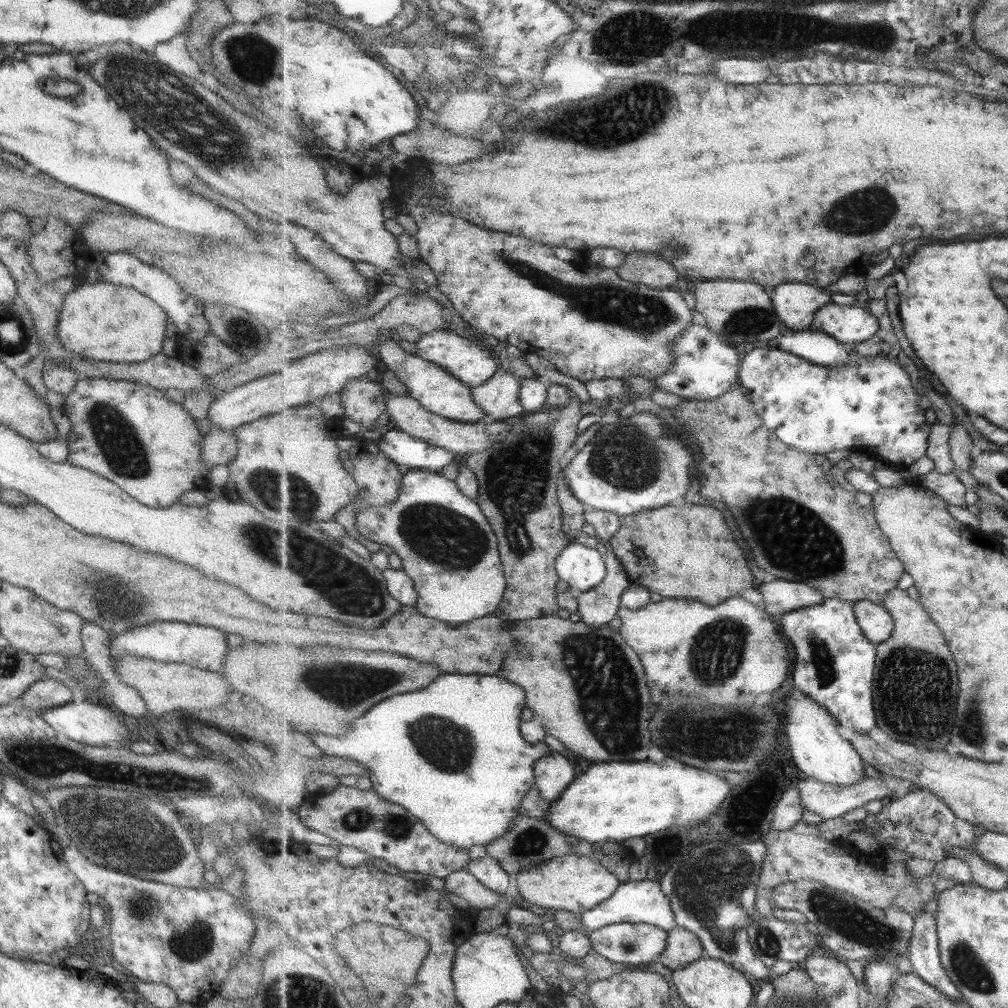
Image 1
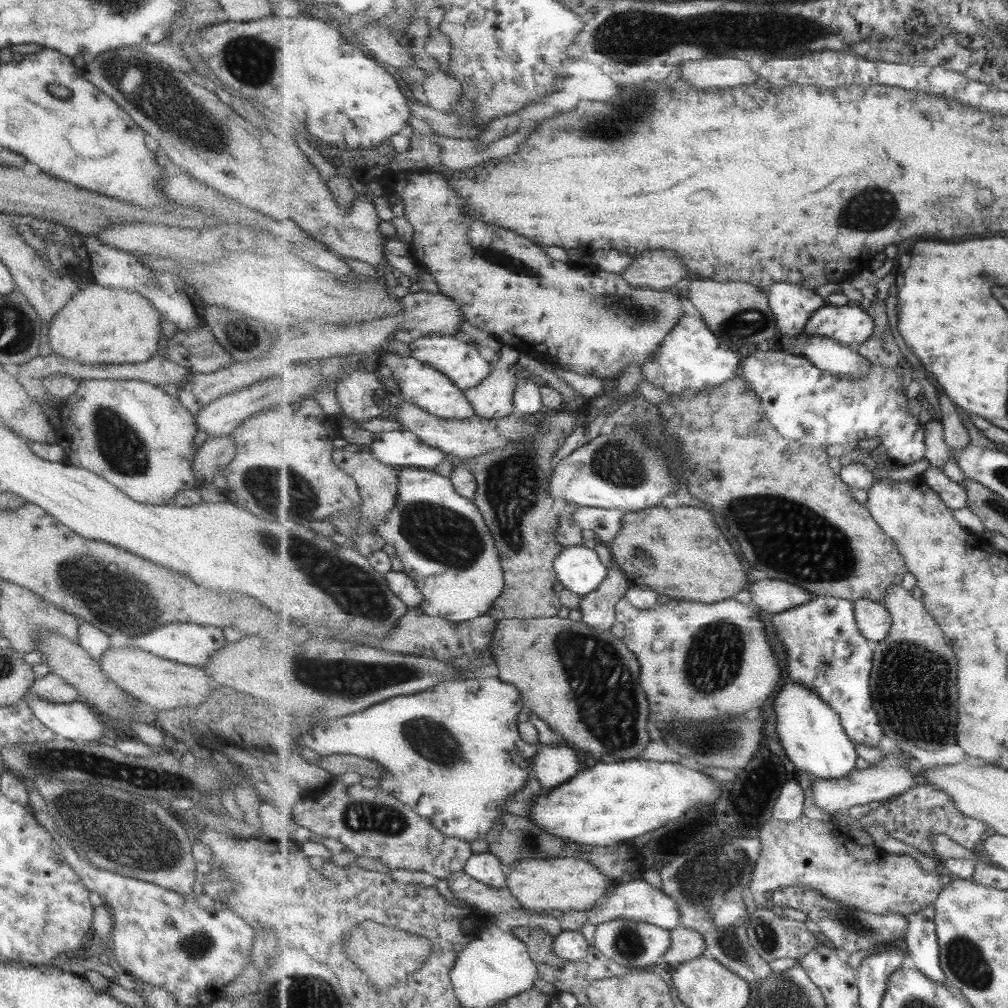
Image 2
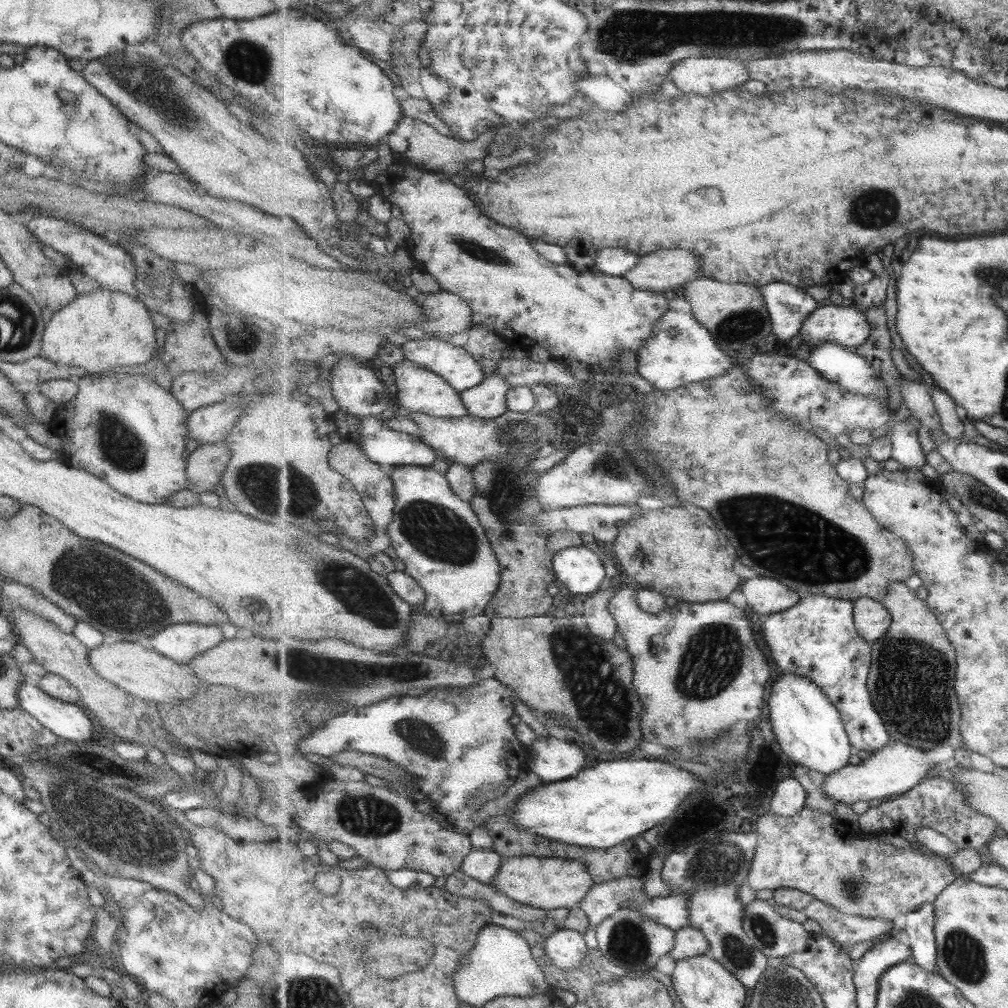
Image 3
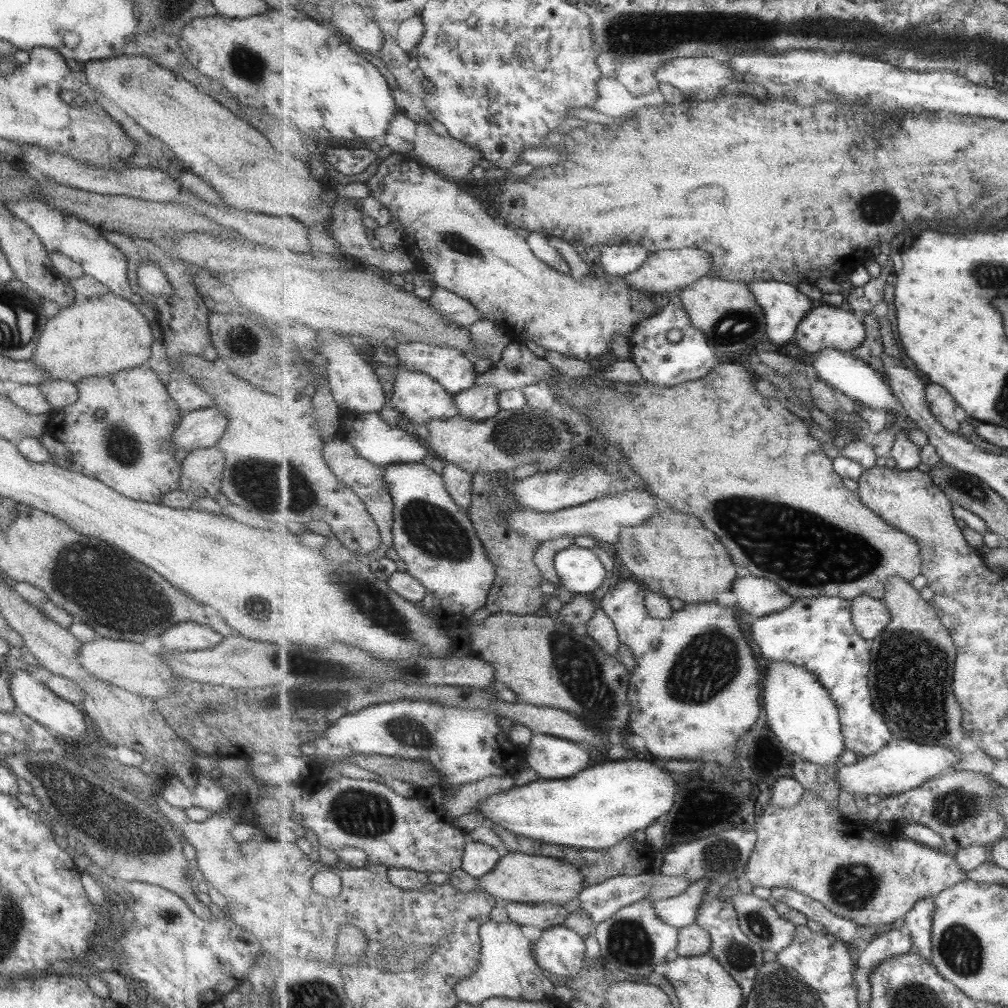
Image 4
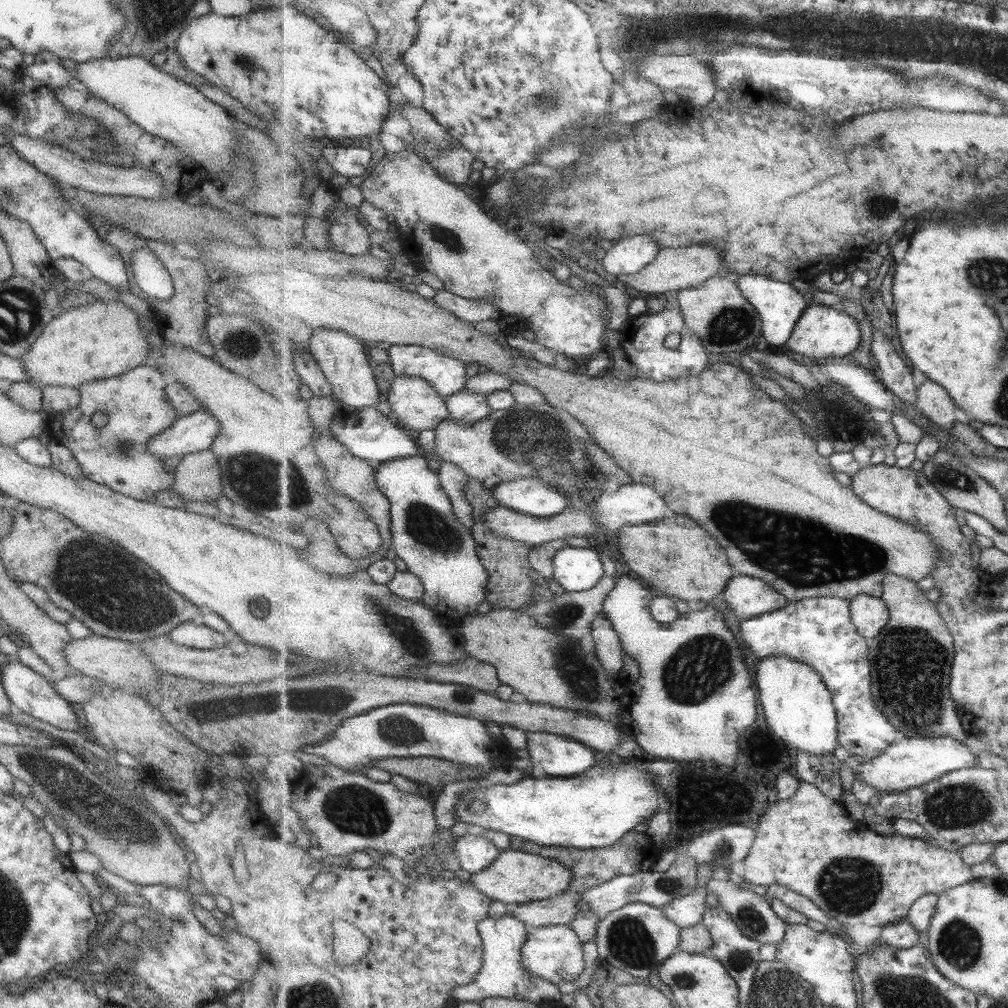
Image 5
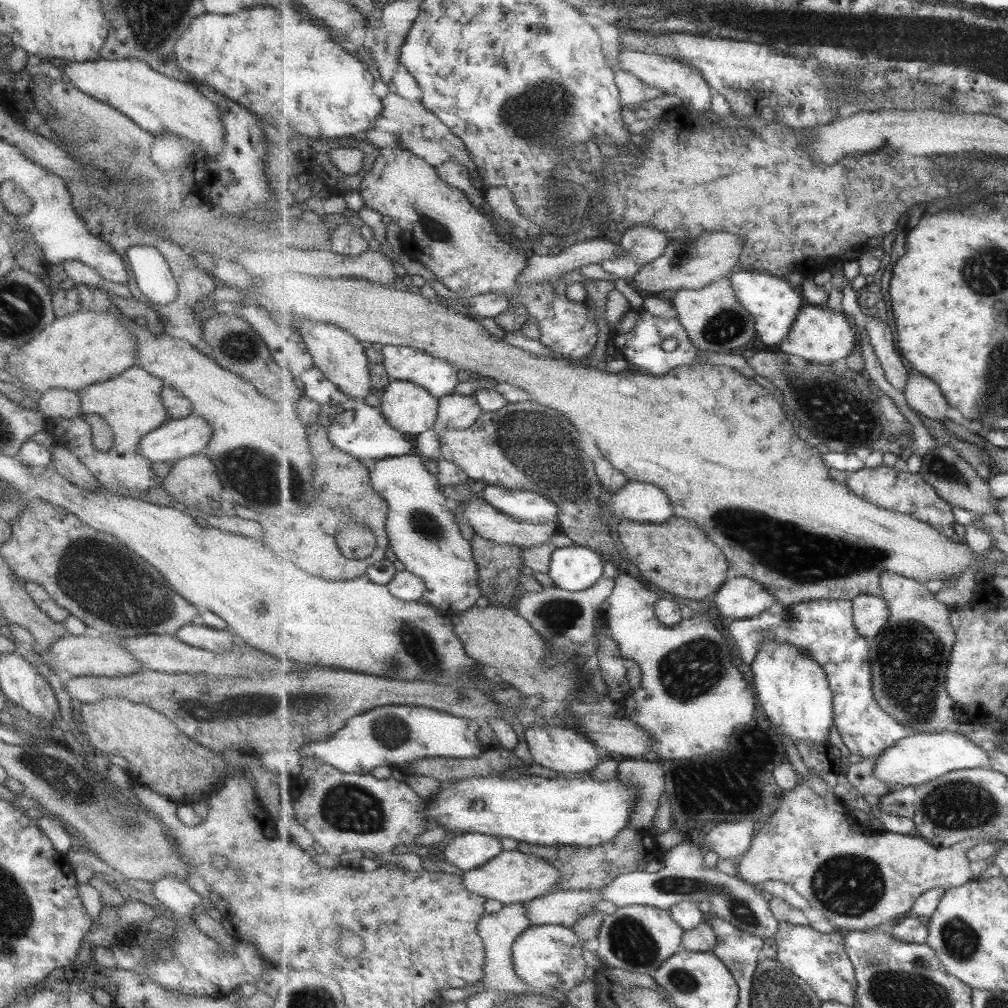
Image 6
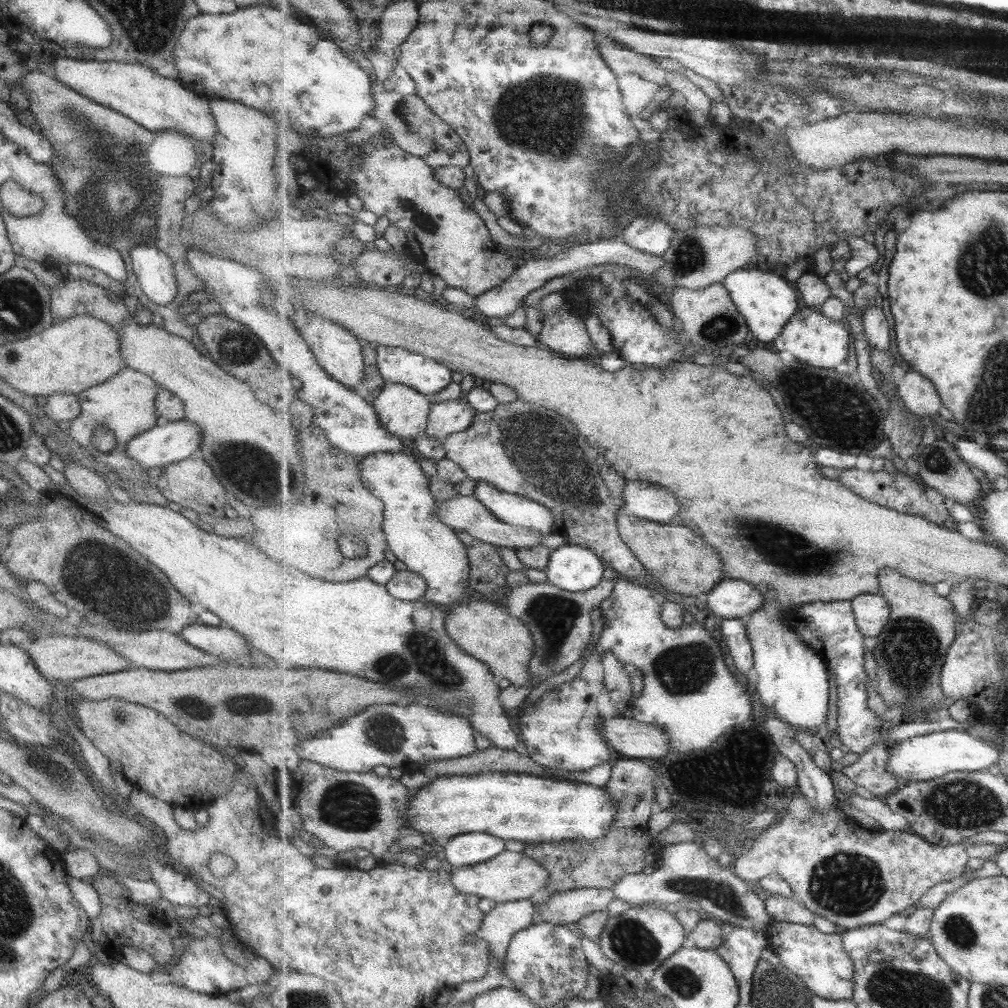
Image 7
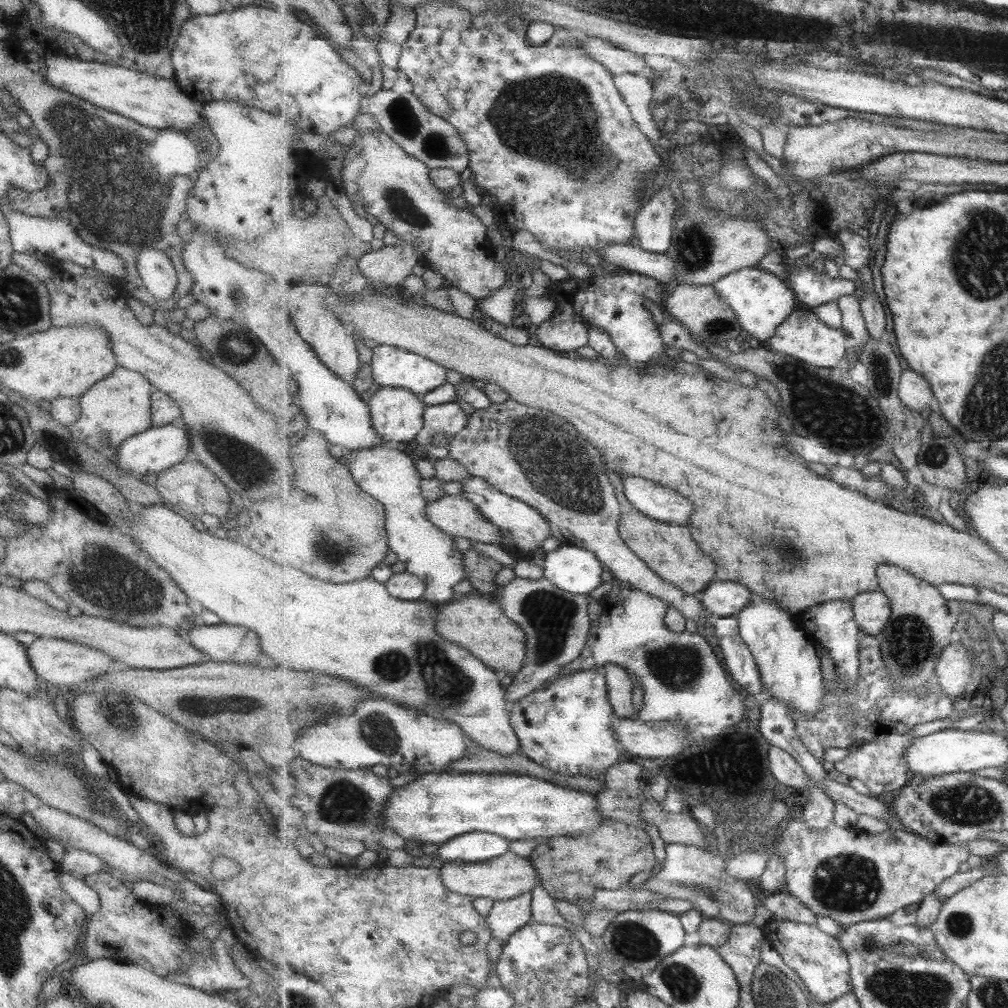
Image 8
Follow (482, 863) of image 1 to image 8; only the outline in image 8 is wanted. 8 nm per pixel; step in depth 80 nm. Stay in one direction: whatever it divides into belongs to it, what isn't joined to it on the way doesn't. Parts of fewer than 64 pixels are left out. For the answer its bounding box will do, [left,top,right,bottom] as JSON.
[434,833,511,863]

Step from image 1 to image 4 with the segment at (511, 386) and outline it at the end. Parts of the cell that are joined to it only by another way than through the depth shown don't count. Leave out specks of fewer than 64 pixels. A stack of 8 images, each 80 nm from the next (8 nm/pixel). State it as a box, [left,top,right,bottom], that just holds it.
[455,386,501,421]

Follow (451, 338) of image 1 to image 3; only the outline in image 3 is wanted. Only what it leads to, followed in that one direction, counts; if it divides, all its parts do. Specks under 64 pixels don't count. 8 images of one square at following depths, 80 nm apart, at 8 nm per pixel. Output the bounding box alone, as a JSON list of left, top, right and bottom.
[402,337,485,394]

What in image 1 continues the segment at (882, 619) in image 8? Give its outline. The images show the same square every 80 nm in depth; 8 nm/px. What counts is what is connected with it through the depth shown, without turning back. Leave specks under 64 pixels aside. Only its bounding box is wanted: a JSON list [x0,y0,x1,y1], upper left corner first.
[854,600,895,645]

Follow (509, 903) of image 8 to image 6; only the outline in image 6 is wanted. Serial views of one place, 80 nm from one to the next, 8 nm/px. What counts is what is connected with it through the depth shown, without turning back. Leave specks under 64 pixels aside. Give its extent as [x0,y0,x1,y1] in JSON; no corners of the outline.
[479,903,540,995]

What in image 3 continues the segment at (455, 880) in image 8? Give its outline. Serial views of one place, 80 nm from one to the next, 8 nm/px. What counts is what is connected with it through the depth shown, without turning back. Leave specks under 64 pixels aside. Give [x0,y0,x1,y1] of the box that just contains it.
[490,855,595,910]

